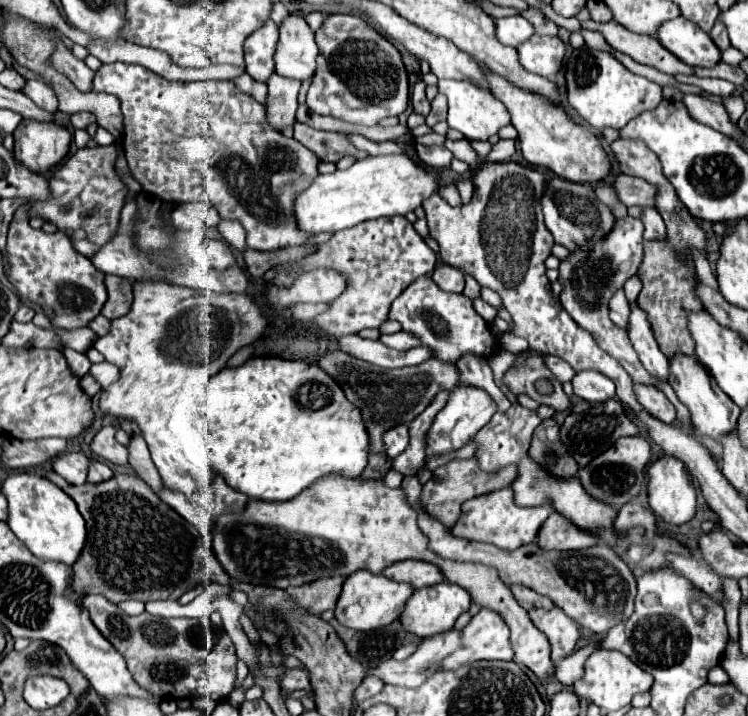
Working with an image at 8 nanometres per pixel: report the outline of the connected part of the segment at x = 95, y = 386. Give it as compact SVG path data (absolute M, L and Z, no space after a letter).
M86 374L86 376L80 378L80 388L82 388L88 396L96 396L96 394L100 392L100 384L98 384L90 374Z

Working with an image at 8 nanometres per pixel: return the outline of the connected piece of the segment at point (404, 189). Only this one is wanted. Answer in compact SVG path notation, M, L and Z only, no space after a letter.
M366 156L356 160L346 170L318 174L314 182L296 196L294 218L302 232L334 234L342 228L352 228L360 222L382 216L404 216L422 204L436 188L434 174L416 166L408 156Z

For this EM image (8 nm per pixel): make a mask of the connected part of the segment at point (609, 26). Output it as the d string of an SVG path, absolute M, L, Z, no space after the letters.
M590 18L590 20L582 22L582 28L600 32L612 48L632 56L640 64L654 66L666 74L692 74L692 68L688 64L684 64L682 60L678 60L674 54L670 54L654 36L634 34L634 32L626 30L622 24L612 22L612 20L596 22Z

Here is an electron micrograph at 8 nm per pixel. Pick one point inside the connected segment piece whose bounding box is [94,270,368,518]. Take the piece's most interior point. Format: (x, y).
(271, 427)

